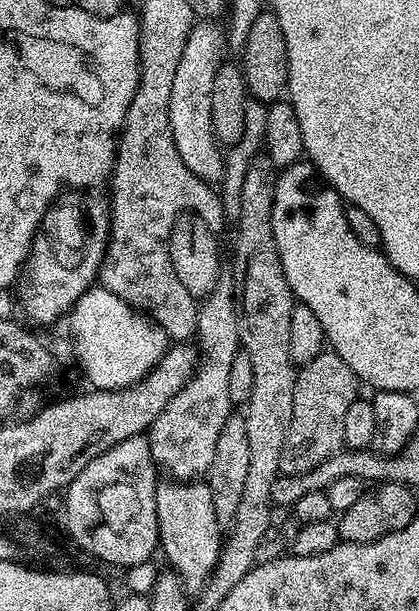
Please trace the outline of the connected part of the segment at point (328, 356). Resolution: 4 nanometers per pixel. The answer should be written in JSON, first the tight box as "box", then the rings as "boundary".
{"box":[279,350,360,476],"boundary":[[[333,350],[319,352],[308,364],[298,369],[293,386],[293,418],[285,446],[281,450],[279,471],[285,476],[313,472],[333,454],[344,451],[345,414],[360,395],[360,381]]]}

